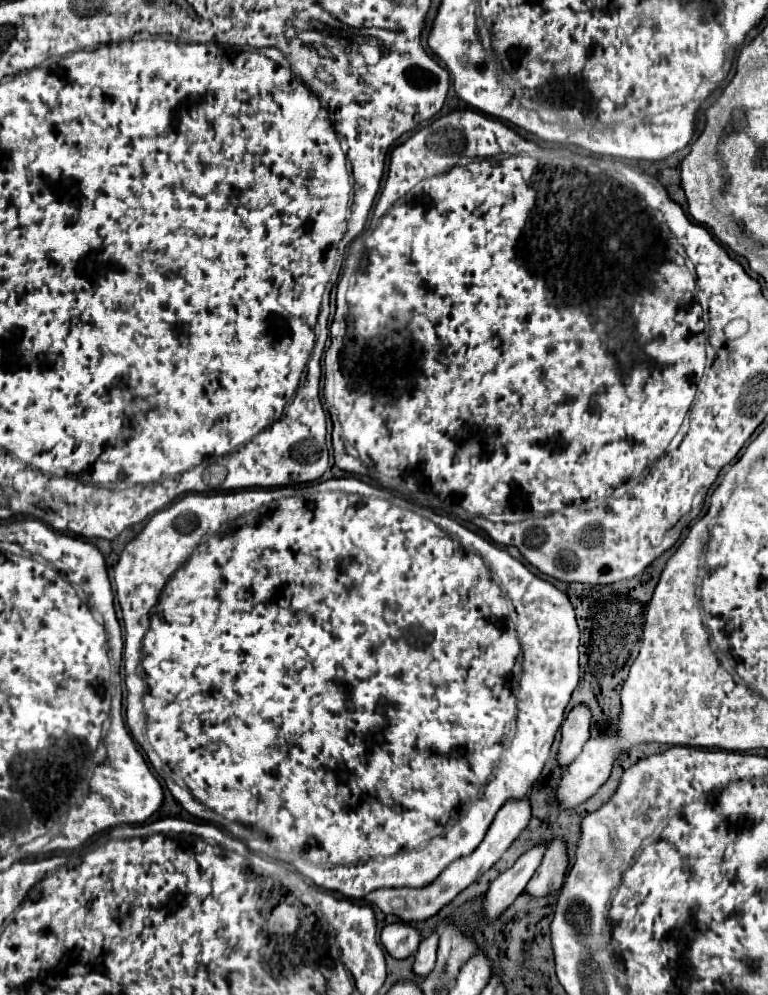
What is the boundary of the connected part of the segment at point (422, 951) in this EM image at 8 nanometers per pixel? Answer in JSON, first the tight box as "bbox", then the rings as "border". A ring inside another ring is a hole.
{"bbox":[413,933,439,975],"border":[[[431,933],[429,937],[425,937],[419,945],[419,951],[415,955],[415,965],[413,971],[417,975],[429,975],[429,971],[433,971],[435,961],[437,961],[437,947],[439,947],[439,935]]]}

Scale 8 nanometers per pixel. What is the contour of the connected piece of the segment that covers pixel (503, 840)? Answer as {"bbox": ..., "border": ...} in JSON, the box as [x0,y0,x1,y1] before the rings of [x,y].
{"bbox":[365,795,531,923],"border":[[[525,795],[521,799],[509,799],[497,811],[497,815],[495,815],[495,819],[493,819],[485,839],[479,843],[479,847],[471,855],[465,855],[465,857],[453,861],[451,867],[445,867],[445,871],[441,871],[441,875],[433,883],[429,883],[425,887],[419,887],[419,889],[377,889],[377,891],[369,893],[365,897],[365,901],[369,905],[377,905],[383,913],[391,913],[391,915],[401,917],[407,923],[429,919],[443,905],[453,901],[457,897],[457,893],[461,893],[477,877],[481,877],[487,869],[491,869],[501,859],[501,855],[511,847],[511,843],[521,835],[521,831],[529,825],[529,821],[531,821],[531,801],[529,801],[529,795]]]}

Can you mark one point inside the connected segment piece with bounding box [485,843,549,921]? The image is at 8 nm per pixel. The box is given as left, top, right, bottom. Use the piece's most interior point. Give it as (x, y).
(508, 885)

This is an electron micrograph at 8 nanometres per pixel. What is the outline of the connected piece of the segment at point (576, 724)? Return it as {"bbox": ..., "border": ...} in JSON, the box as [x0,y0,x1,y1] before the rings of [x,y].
{"bbox":[559,703,591,765],"border":[[[585,703],[575,705],[565,723],[561,725],[561,733],[563,733],[563,741],[559,747],[559,763],[561,765],[569,765],[573,763],[573,759],[581,753],[585,741],[589,739],[589,729],[591,729],[591,709]]]}

